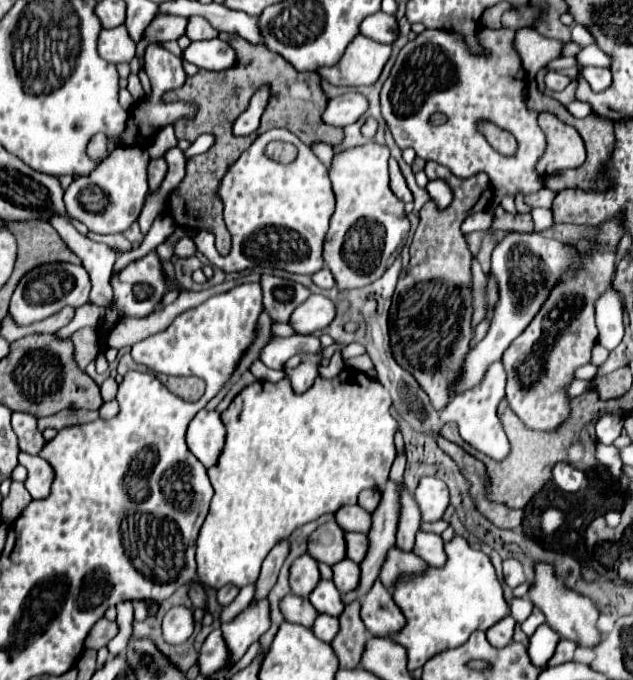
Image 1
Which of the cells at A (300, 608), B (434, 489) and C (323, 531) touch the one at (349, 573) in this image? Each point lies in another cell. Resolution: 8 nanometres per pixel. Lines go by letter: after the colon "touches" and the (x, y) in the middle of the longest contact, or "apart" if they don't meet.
A: apart
B: apart
C: touches (337, 561)

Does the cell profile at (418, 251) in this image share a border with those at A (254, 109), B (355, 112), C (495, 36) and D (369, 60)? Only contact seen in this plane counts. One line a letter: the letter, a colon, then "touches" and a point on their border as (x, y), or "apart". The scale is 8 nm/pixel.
A: apart
B: apart
C: touches (467, 177)
D: apart

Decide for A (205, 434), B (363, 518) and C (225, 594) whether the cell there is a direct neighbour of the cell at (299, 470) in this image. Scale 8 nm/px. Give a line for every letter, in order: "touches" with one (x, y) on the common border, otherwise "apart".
A: touches (224, 440)
B: touches (345, 505)
C: touches (229, 584)

